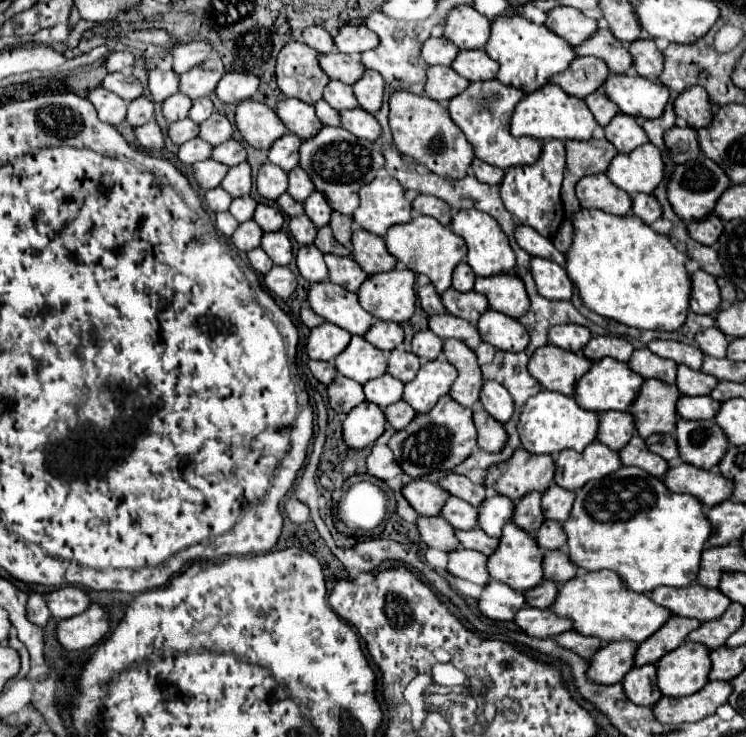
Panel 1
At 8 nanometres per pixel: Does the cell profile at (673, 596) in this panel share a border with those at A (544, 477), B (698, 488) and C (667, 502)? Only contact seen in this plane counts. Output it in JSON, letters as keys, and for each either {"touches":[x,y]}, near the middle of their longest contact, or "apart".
{"A":"apart","B":"apart","C":{"touches":[671,586]}}

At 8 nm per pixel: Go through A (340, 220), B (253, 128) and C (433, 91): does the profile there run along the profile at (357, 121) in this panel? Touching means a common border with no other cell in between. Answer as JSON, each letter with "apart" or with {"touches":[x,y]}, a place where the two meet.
{"A":"apart","B":"apart","C":"apart"}

